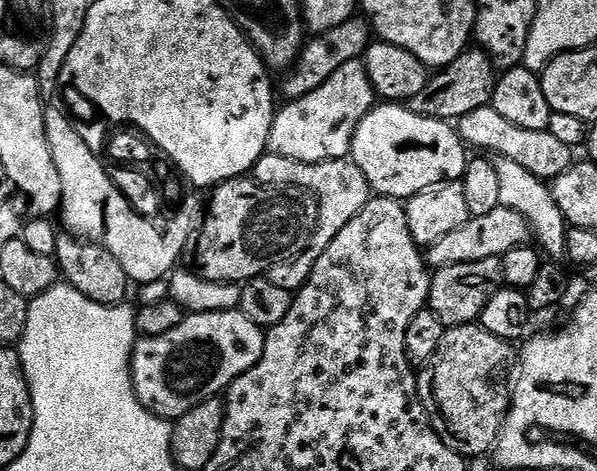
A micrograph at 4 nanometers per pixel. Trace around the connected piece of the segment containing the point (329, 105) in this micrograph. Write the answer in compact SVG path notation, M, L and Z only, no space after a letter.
M360 59L346 61L342 69L318 89L312 93L306 93L306 97L285 102L284 108L277 110L272 116L272 128L268 138L268 146L273 152L282 157L290 157L290 161L302 161L303 163L325 163L328 159L347 159L352 149L352 138L356 135L356 127L366 117L377 102L376 90L372 88L372 82L368 71L364 68Z

